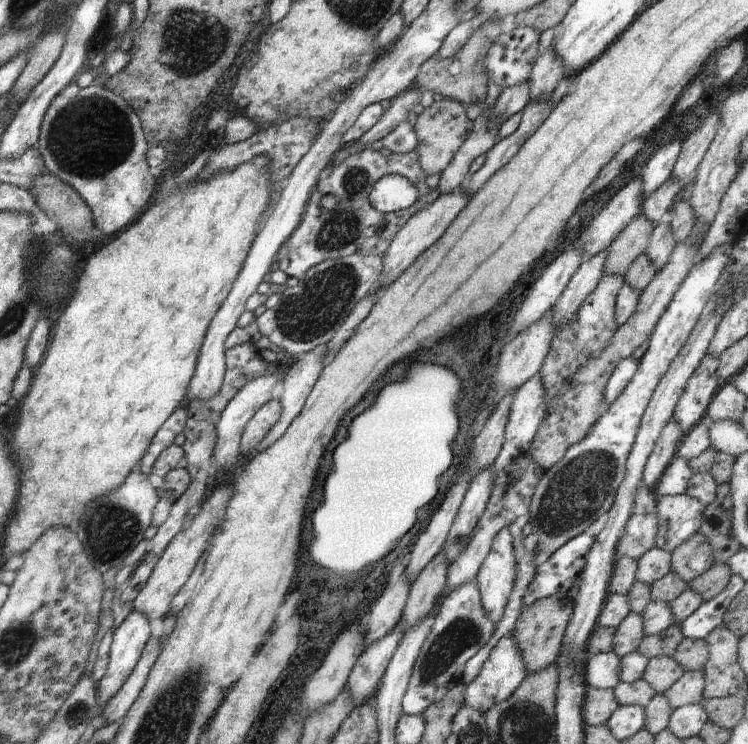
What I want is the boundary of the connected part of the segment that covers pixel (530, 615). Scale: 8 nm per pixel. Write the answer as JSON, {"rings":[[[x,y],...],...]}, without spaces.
{"rings":[[[558,593],[537,600],[530,606],[523,606],[516,626],[510,632],[510,638],[514,640],[516,648],[521,654],[526,674],[540,672],[556,661],[562,650],[565,628],[570,622],[572,611],[573,600],[567,593]]]}

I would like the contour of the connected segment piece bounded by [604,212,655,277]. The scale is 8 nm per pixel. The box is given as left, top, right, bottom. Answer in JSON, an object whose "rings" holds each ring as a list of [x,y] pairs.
{"rings":[[[640,212],[610,244],[604,263],[604,274],[618,274],[624,277],[630,264],[648,248],[654,227]]]}

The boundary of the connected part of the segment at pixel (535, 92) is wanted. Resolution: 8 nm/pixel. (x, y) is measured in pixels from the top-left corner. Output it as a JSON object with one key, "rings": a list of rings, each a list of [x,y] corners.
{"rings":[[[554,46],[546,48],[546,51],[536,58],[527,80],[530,88],[529,100],[542,102],[549,98],[562,79],[563,66],[554,52]]]}

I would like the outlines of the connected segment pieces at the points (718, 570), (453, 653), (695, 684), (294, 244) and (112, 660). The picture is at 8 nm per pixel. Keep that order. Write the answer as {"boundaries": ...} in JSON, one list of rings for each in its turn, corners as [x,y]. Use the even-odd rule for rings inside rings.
{"boundaries":[[[[715,562],[710,570],[706,570],[706,572],[688,581],[688,588],[692,588],[696,594],[700,594],[700,598],[706,602],[718,596],[728,586],[732,576],[727,564]]],[[[476,580],[464,582],[458,588],[447,591],[441,600],[441,607],[432,630],[414,661],[411,677],[401,702],[403,714],[420,715],[428,706],[442,700],[451,686],[461,681],[466,662],[486,646],[494,631],[492,620],[482,610],[481,594]]],[[[702,671],[685,672],[662,696],[673,710],[687,704],[698,704],[703,698],[704,684]]],[[[364,149],[334,164],[330,174],[319,179],[308,199],[300,225],[292,231],[284,244],[288,246],[289,263],[283,271],[288,277],[302,280],[309,268],[326,260],[344,257],[354,252],[384,254],[403,224],[406,224],[418,210],[424,210],[438,198],[440,194],[438,188],[426,185],[426,176],[426,172],[420,166],[416,150],[408,154],[389,154],[385,151]],[[389,174],[399,174],[408,178],[419,190],[419,195],[418,200],[408,208],[382,213],[368,202],[368,196],[373,184]],[[325,194],[334,194],[334,198],[338,200],[336,208],[330,212],[324,212],[320,206],[320,200]]],[[[132,610],[122,624],[116,628],[109,654],[108,668],[104,678],[98,682],[100,706],[106,707],[108,700],[124,686],[150,639],[148,618]]]]}

